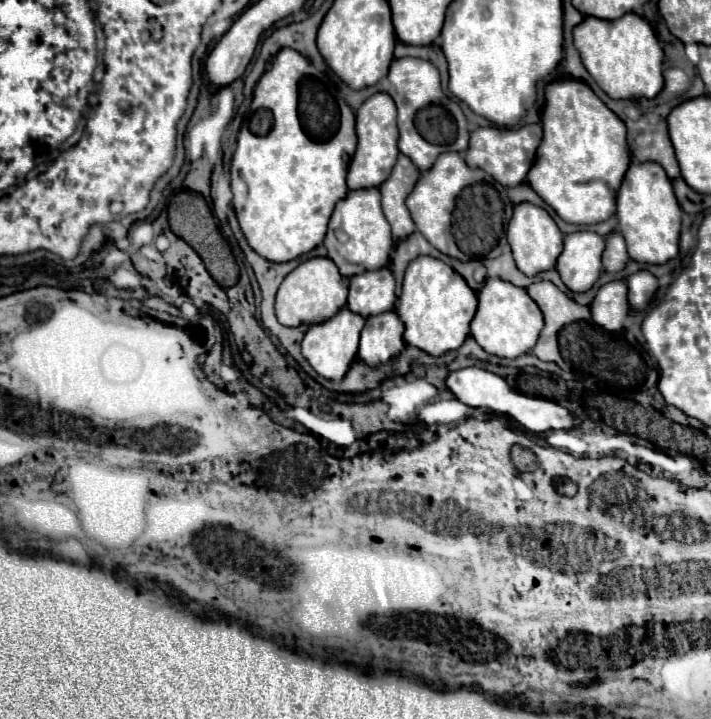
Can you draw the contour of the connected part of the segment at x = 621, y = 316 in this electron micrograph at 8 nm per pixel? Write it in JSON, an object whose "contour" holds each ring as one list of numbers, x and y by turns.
{"contour":[[617,280,601,286,591,304,593,322,607,332,619,332,623,328,627,314,629,314,627,284]]}

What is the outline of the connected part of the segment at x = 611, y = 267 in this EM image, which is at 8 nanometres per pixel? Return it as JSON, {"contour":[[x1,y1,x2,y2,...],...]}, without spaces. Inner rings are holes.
{"contour":[[611,232,607,236,607,248,603,252,603,268,607,272,619,272,629,262,629,254,625,248,625,240,619,232]]}

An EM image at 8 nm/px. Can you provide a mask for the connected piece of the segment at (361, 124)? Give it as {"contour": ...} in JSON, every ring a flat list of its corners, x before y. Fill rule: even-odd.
{"contour":[[375,94,369,100,363,102,363,106,357,110,357,152,353,156,349,174,347,174,347,186,349,190,363,190,363,188,377,188,393,170,393,164,397,162,399,148,399,130,397,130,397,108,393,104,393,98,389,94]]}

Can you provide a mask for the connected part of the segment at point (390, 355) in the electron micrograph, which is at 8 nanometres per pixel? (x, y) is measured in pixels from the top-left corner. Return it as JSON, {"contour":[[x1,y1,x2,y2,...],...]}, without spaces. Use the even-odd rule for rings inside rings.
{"contour":[[393,310,383,312,381,316,371,316,365,322,359,344,359,360,367,366,377,368,381,364,389,364,403,348,403,324]]}

